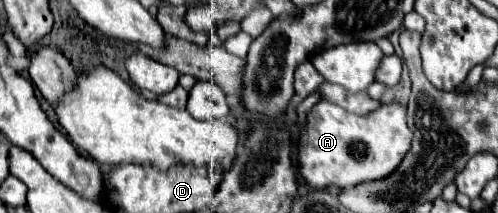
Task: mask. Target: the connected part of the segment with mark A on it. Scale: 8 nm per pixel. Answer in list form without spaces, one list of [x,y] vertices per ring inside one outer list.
[[[318,102],[308,112],[308,124],[300,138],[300,174],[314,188],[326,188],[330,184],[348,188],[358,186],[358,182],[388,178],[410,150],[412,138],[414,134],[406,124],[404,104],[388,102],[374,110],[374,114],[358,116],[330,102]]]

